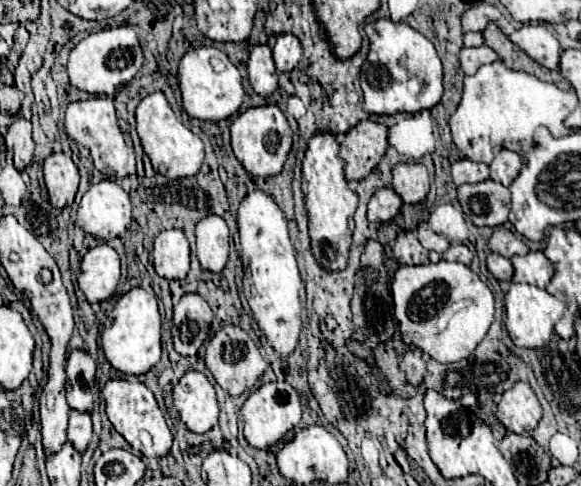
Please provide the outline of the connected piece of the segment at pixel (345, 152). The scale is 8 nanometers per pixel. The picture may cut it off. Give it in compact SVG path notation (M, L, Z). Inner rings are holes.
M360 121L350 129L340 143L340 157L346 161L346 179L360 181L372 173L384 157L388 141L388 127L374 121Z

